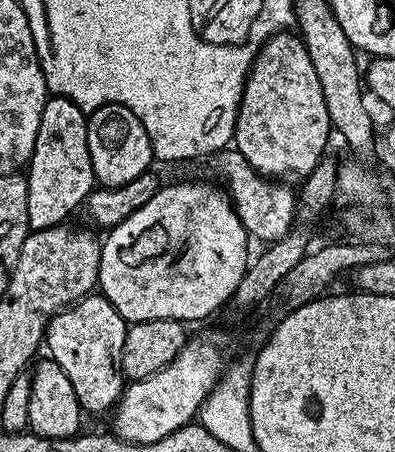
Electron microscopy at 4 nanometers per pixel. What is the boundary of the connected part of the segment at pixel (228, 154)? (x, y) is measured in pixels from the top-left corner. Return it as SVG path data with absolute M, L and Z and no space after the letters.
M223 149L213 156L214 171L219 175L221 186L233 203L247 236L256 238L262 245L280 241L296 223L296 191L282 181L275 181L260 172L236 149Z

